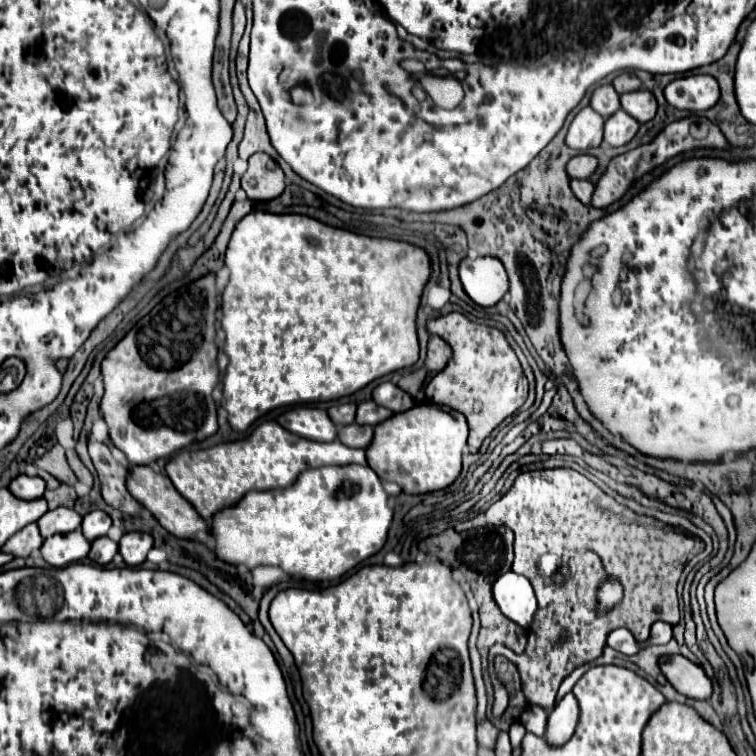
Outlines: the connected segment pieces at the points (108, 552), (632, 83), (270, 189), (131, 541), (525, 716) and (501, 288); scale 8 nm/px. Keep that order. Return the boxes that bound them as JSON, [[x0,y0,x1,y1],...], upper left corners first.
[[89,536,117,566],[613,72,641,94],[241,154,285,200],[119,532,153,566],[521,706,547,736],[459,256,509,308]]

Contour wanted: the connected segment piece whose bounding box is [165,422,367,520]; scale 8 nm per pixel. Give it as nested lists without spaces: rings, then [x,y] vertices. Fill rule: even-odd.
[[[263,422],[243,440],[217,444],[209,450],[175,454],[167,462],[165,472],[179,490],[179,494],[193,504],[199,516],[209,520],[215,512],[235,504],[235,500],[239,500],[243,494],[251,490],[285,488],[291,486],[297,480],[297,476],[309,468],[343,466],[343,464],[365,466],[367,464],[365,450],[347,448],[339,440],[333,442],[307,440],[287,432],[277,422]]]

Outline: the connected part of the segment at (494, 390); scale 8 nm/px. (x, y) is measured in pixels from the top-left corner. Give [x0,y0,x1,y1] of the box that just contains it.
[427,312,527,452]

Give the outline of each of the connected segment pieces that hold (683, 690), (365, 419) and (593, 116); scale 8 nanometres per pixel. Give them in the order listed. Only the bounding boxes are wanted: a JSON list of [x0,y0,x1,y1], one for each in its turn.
[[661,654,713,700],[357,400,393,426],[567,106,605,152]]

